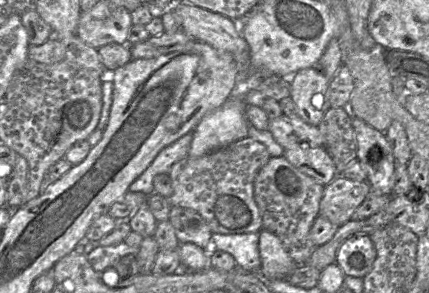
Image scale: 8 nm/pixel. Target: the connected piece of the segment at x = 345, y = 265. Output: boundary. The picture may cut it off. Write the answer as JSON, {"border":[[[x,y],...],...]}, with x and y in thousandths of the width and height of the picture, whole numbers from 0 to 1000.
{"border":[[[828,799],[802,823],[783,870],[783,898],[807,942],[851,945],[867,918],[876,850],[862,805]]]}

